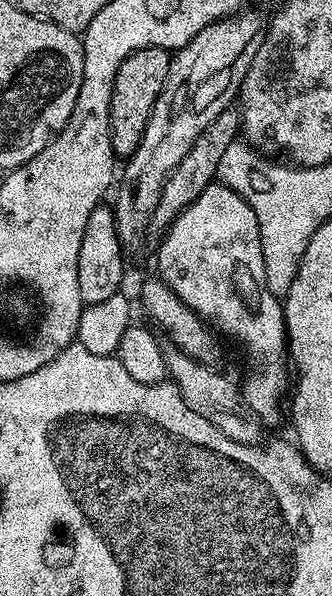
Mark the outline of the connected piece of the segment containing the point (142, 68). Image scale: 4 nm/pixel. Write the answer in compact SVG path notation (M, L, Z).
M142 48L126 60L118 68L118 76L114 76L114 92L110 100L110 120L112 121L112 150L118 156L133 154L142 140L142 132L148 123L152 105L158 100L162 88L166 84L166 76L172 59L169 51L162 48Z

